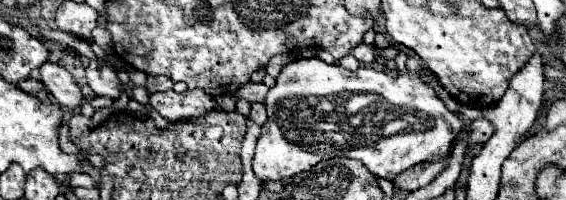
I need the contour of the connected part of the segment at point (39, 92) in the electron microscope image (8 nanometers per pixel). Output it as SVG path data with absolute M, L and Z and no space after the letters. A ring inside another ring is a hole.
M28 78L28 80L24 80L24 84L18 84L18 88L22 88L26 94L38 98L40 102L46 102L48 100L48 92L46 92L46 88L44 88L44 84L40 80Z

